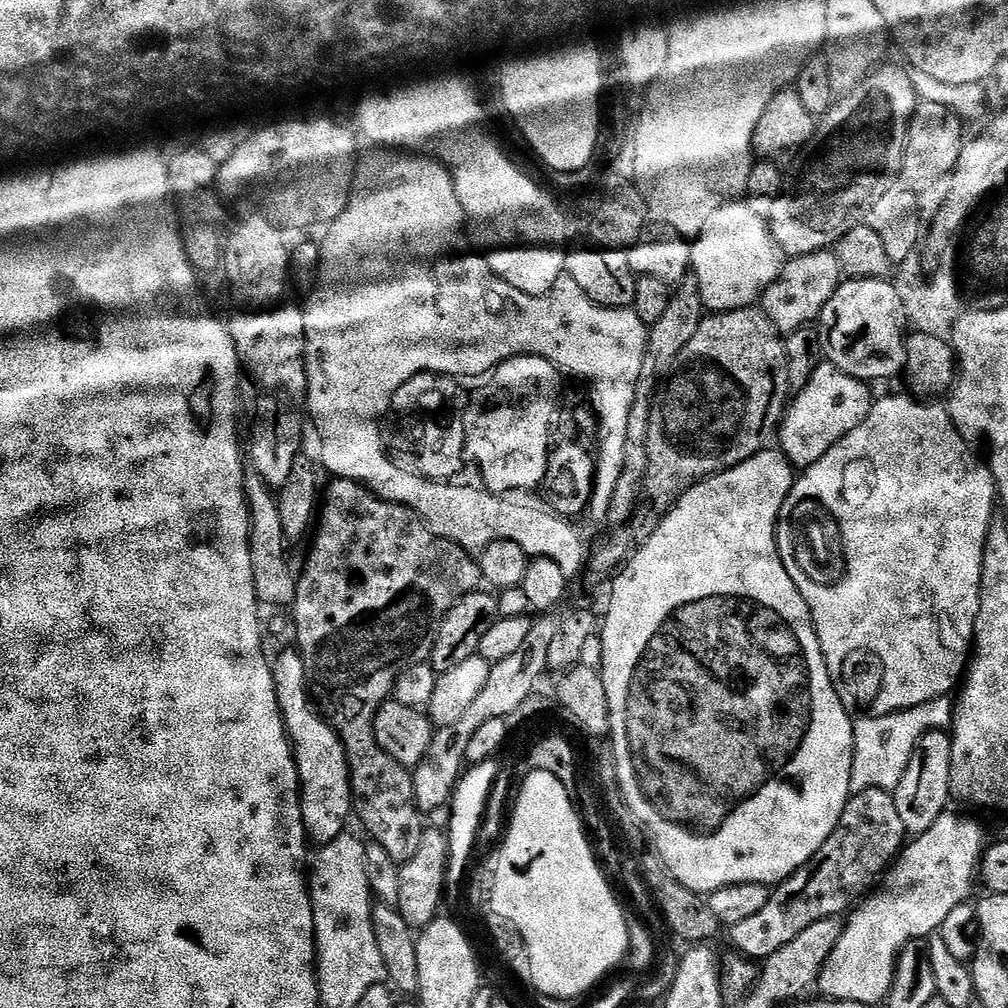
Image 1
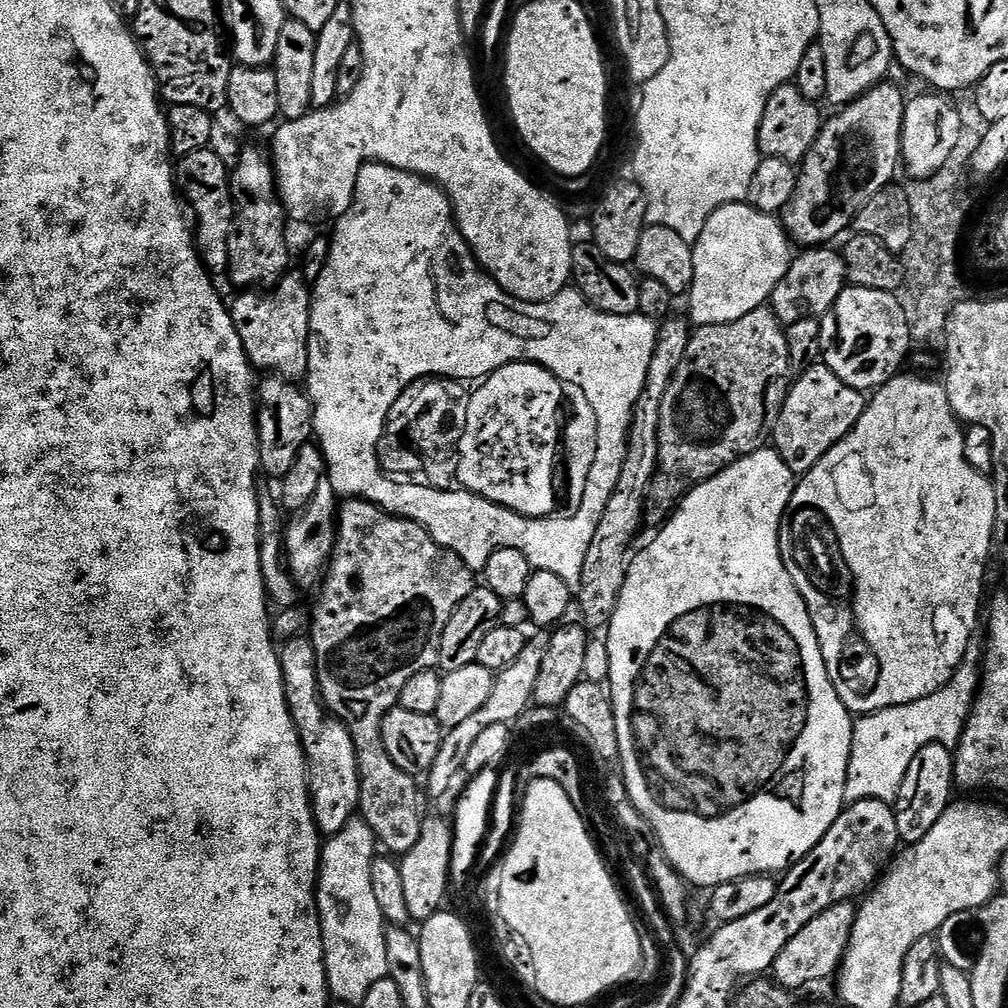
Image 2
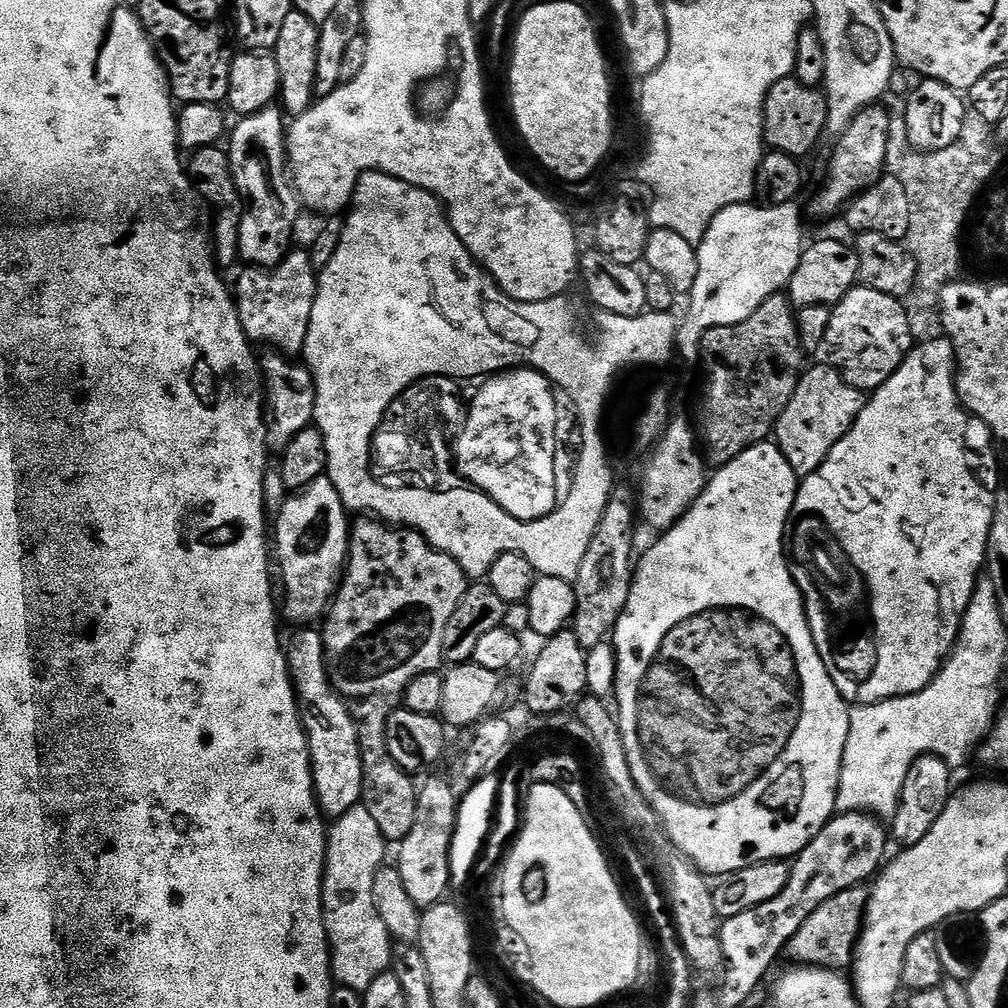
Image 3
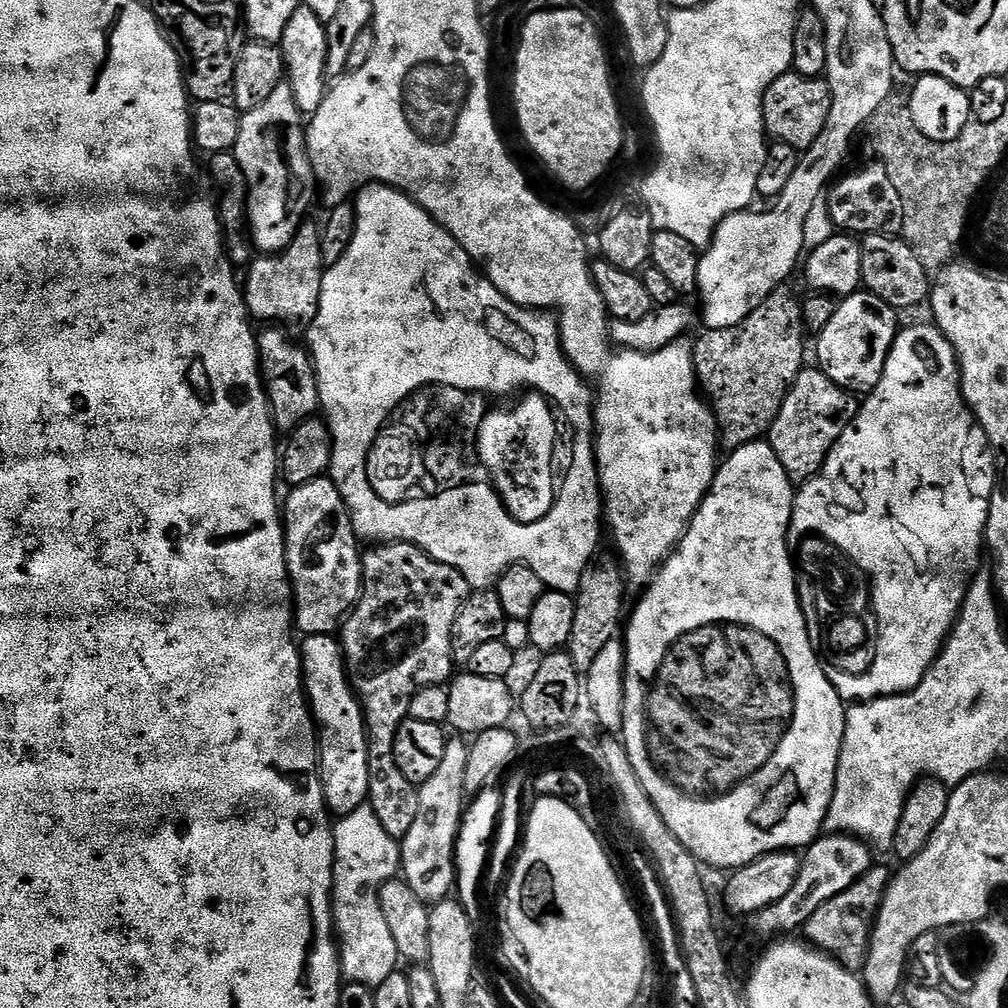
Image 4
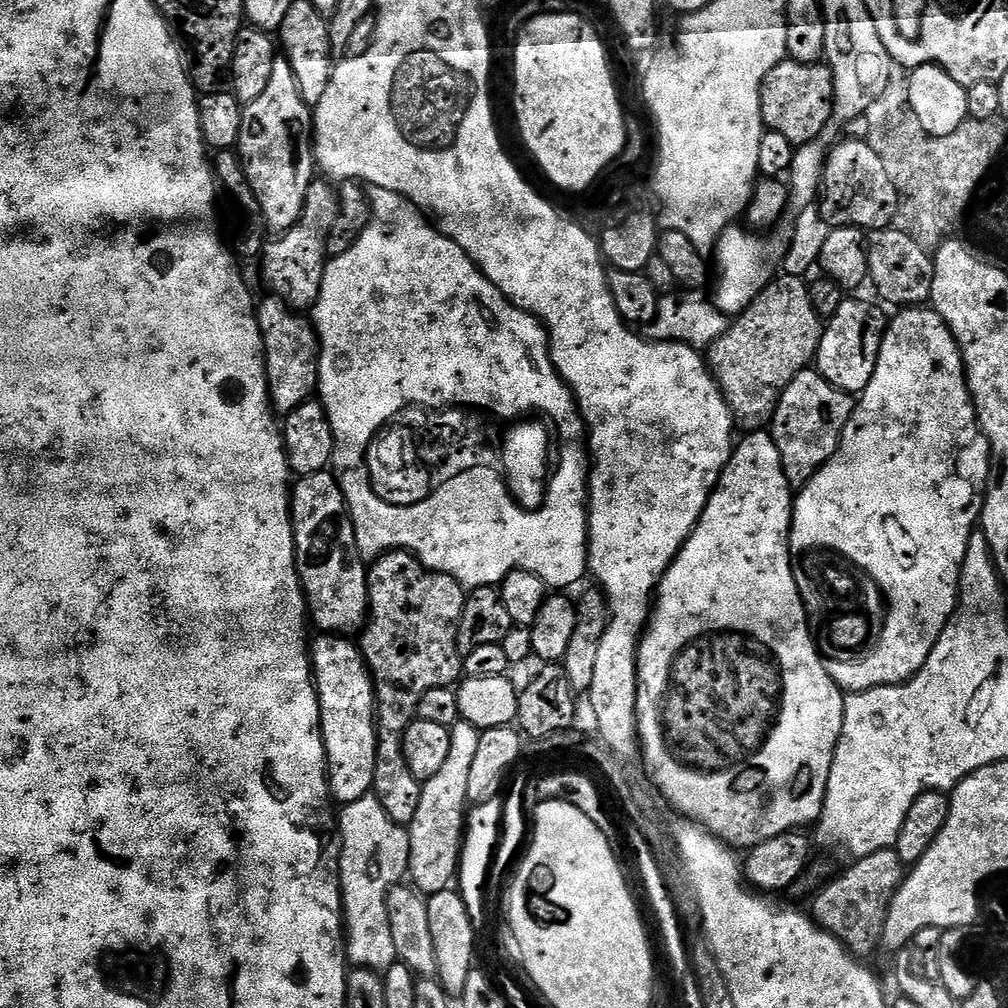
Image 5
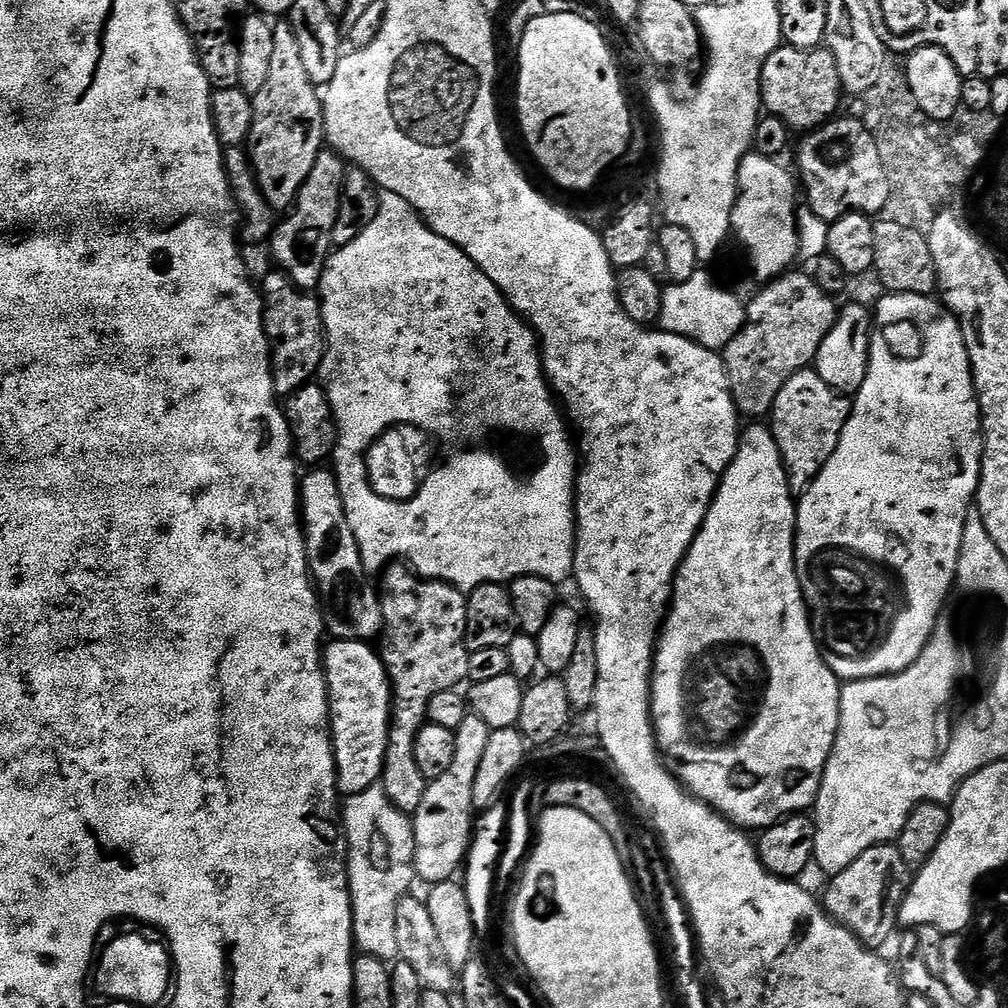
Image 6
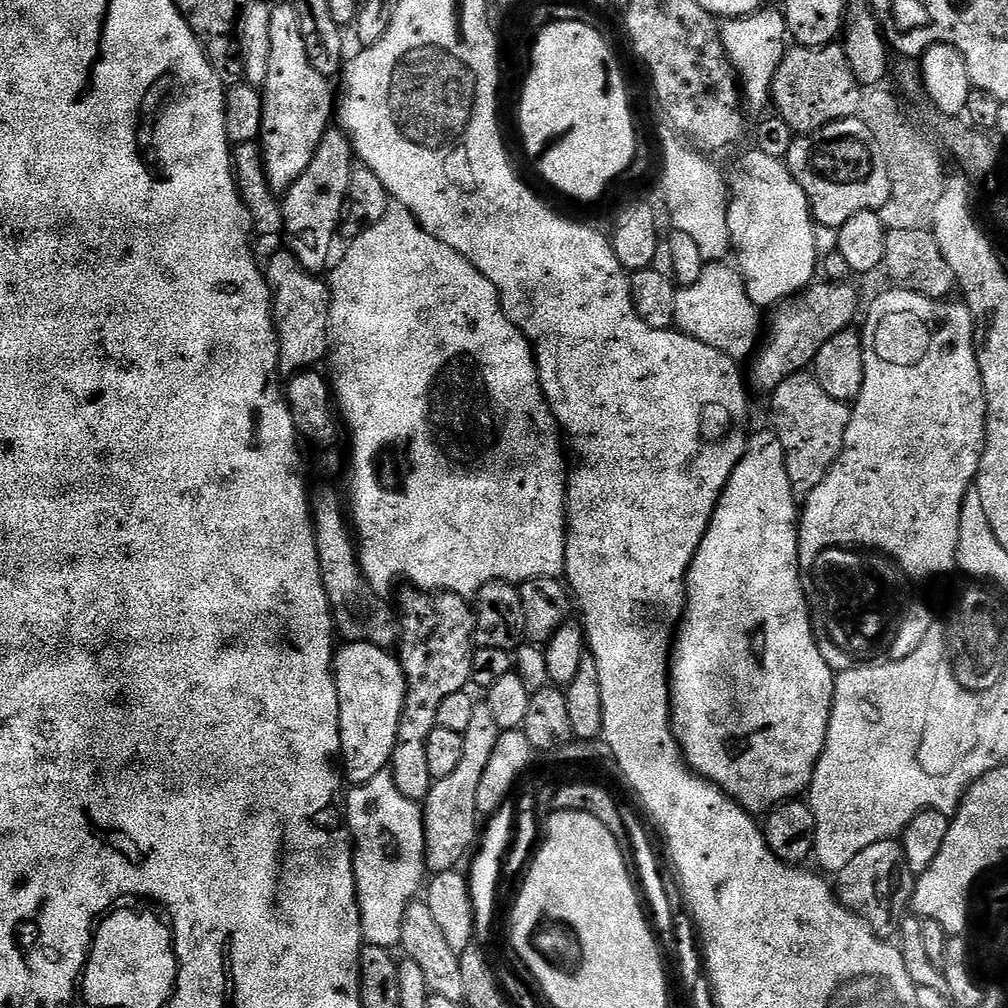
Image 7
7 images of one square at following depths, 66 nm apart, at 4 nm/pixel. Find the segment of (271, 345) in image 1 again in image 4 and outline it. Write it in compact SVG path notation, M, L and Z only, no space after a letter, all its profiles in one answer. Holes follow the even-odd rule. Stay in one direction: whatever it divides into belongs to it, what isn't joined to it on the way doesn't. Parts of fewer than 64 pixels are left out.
M311 222L301 224L296 236L286 250L275 254L260 254L247 265L248 277L243 277L244 304L253 321L268 326L307 326L318 314L318 302L322 298L322 282L326 266L322 262L320 245L321 229Z

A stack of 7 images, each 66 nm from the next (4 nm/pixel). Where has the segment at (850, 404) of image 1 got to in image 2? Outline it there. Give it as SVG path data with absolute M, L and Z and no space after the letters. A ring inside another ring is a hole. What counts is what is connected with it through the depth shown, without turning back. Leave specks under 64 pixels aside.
M822 362L805 367L795 377L794 383L788 389L788 397L778 414L778 422L772 431L771 443L778 455L786 462L786 466L790 466L793 474L806 473L819 460L826 458L826 454L830 454L830 450L835 444L842 442L842 438L846 438L846 434L850 434L850 430L854 430L858 418L862 418L865 403L865 393L858 391L857 388L846 386L846 382L842 382L842 378L838 378L838 374L831 372Z

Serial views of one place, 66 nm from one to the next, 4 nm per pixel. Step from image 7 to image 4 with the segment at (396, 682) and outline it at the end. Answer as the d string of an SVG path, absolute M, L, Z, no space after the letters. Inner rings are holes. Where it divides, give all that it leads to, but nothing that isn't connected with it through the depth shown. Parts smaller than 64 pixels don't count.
M326 633L305 635L299 649L300 664L304 667L304 694L308 698L312 722L316 725L322 794L324 801L328 803L329 813L339 818L365 807L368 798L370 758L368 757L368 727L364 725L364 710L360 707L360 697L352 689L352 681L348 679L348 670L344 666L344 649L341 648L339 639L335 635Z

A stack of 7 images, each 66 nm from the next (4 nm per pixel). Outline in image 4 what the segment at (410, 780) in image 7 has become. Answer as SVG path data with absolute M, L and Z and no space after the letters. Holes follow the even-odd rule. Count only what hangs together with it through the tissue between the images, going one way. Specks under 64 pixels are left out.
M380 542L369 552L363 553L363 591L355 607L352 608L342 621L342 627L338 632L338 639L341 648L344 649L344 666L348 670L348 679L352 681L352 689L360 697L360 707L364 710L364 725L368 727L368 757L370 758L370 786L368 787L367 807L374 810L374 814L378 814L378 818L382 822L382 826L388 831L390 836L395 840L403 840L406 834L410 834L410 829L414 826L414 821L418 814L418 788L407 780L402 774L402 770L398 770L398 762L394 762L394 734L398 734L398 726L403 720L408 719L408 711L410 710L410 698L414 698L414 694L418 690L422 690L431 684L449 683L448 679L452 676L452 668L454 669L454 661L452 659L452 631L454 630L454 618L458 618L458 610L462 610L462 606L466 602L470 591L466 578L462 574L458 574L458 570L454 566L446 566L442 562L438 562L434 558L427 556L418 546L413 544L401 544L399 542Z

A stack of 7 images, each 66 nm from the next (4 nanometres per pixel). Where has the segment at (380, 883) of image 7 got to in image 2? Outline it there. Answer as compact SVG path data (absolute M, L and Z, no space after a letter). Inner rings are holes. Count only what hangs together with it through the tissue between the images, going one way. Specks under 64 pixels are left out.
M354 818L342 830L327 837L320 853L320 871L316 878L316 908L320 912L322 942L324 943L324 965L326 982L332 1000L342 1000L349 1006L359 1005L366 998L366 990L374 982L385 979L386 966L386 921L378 902L374 898L374 886L370 882L370 866L378 855L378 841L370 826L359 818Z

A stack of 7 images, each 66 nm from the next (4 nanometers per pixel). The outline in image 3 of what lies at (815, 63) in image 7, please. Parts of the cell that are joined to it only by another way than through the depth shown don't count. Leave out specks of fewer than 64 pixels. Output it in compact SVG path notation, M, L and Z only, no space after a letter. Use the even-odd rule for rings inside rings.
M790 75L774 82L764 99L764 142L773 152L790 154L797 158L804 155L825 135L828 126L828 98L820 88L811 88Z

